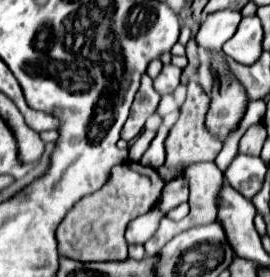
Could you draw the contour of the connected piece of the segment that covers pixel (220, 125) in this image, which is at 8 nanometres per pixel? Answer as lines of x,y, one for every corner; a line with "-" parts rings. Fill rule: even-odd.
209,50
209,70
213,74
213,88
209,92
211,104
205,116
207,130
225,142
233,134
247,110
247,90
233,76
223,50

